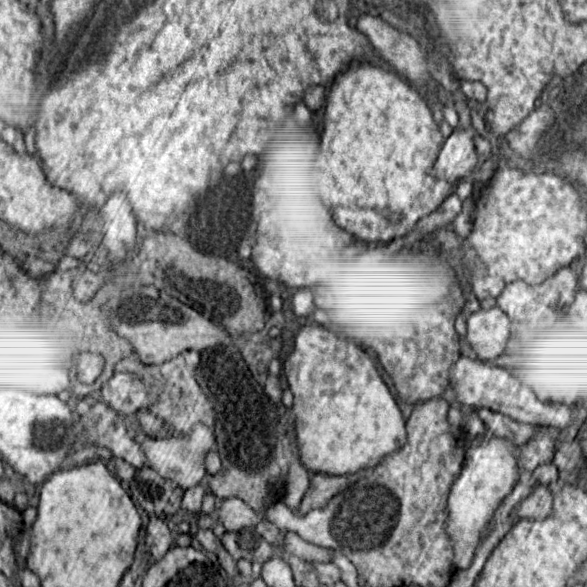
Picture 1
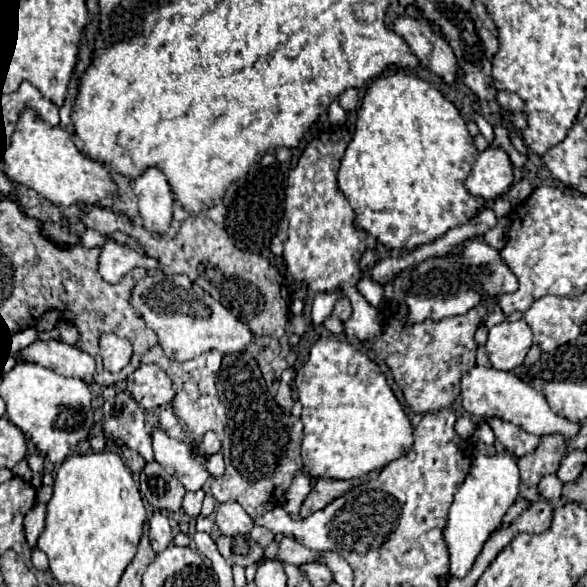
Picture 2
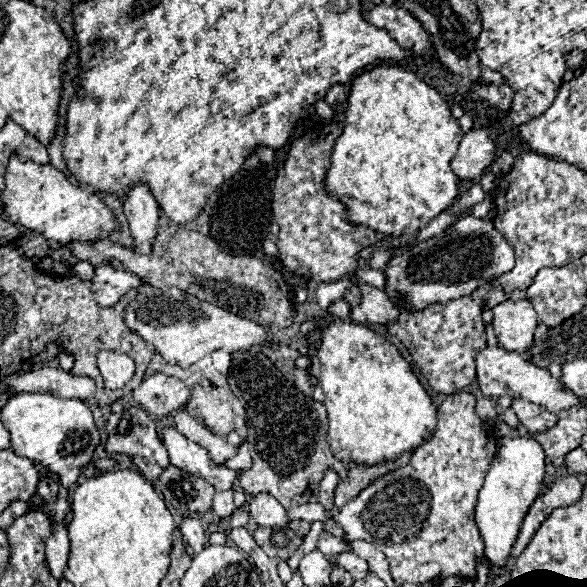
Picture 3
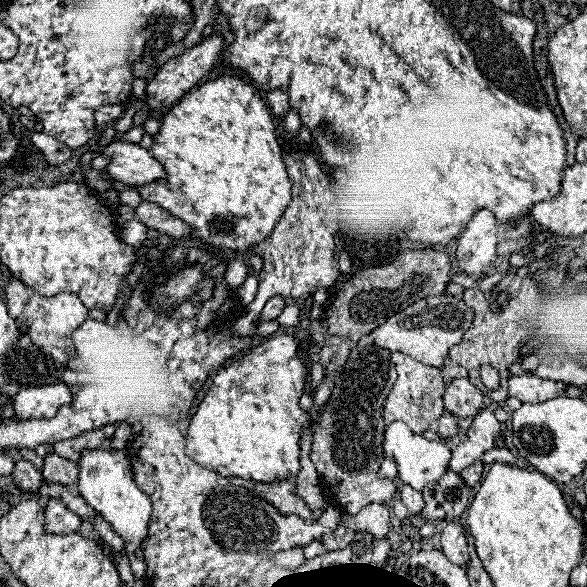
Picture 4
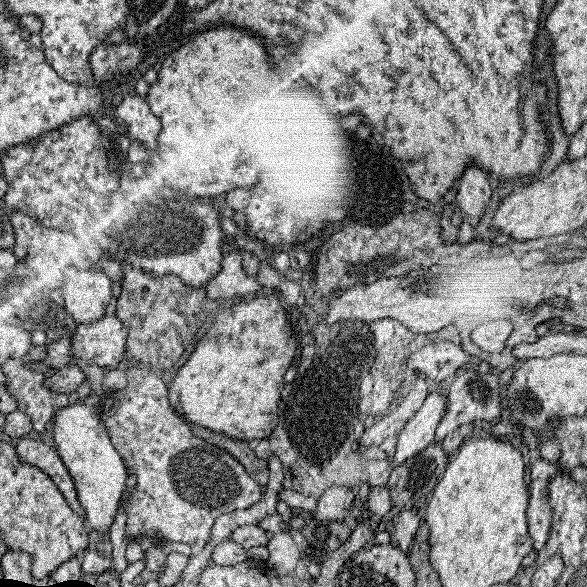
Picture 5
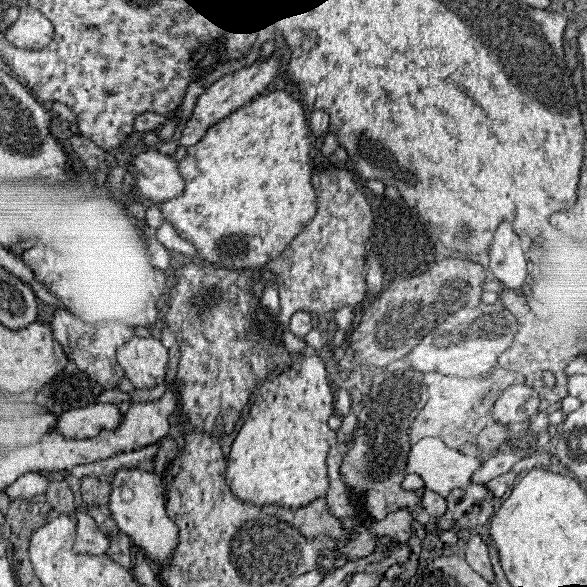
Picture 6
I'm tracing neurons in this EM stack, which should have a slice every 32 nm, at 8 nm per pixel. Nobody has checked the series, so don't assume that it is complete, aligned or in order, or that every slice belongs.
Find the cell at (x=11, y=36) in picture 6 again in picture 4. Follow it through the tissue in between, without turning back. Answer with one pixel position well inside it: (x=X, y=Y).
(x=0, y=44)

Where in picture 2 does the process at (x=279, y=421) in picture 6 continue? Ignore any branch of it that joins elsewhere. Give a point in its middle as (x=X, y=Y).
(x=353, y=428)

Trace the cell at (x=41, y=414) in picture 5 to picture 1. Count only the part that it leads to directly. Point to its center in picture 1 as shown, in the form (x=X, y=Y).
(x=540, y=450)

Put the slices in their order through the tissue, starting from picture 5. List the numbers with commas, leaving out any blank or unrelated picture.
5, 3, 2, 1, 4, 6

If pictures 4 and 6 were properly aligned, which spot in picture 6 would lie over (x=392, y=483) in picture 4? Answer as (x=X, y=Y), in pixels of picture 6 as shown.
(x=417, y=492)

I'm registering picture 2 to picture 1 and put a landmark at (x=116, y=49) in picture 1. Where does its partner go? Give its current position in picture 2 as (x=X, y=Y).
(x=155, y=32)

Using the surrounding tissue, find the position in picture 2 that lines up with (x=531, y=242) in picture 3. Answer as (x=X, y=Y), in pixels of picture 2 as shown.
(x=539, y=270)

